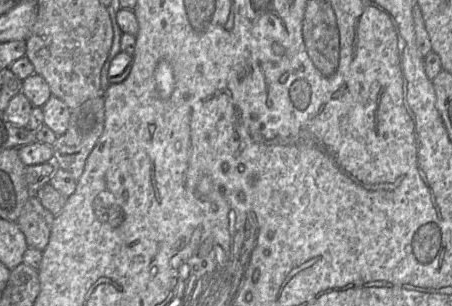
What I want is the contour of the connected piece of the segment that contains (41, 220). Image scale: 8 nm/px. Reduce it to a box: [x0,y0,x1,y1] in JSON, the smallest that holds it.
[16,194,54,251]

